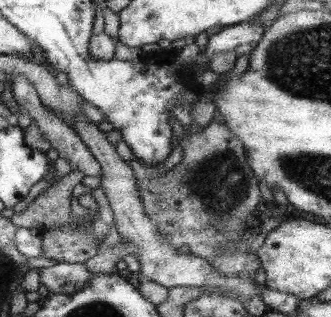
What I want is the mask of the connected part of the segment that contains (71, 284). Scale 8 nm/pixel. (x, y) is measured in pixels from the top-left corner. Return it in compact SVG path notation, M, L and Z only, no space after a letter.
M57 262L51 267L42 267L39 275L41 285L56 294L77 293L93 276L84 263L71 262Z

